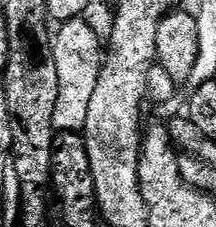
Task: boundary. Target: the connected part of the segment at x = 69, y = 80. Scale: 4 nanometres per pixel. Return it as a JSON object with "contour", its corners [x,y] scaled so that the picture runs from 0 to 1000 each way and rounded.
{"contour":[[[394,75],[301,88],[282,137],[245,163],[241,216],[269,313],[269,445],[250,476],[250,555],[264,581],[384,577],[477,278],[477,181],[463,185],[440,123],[398,93]]]}

